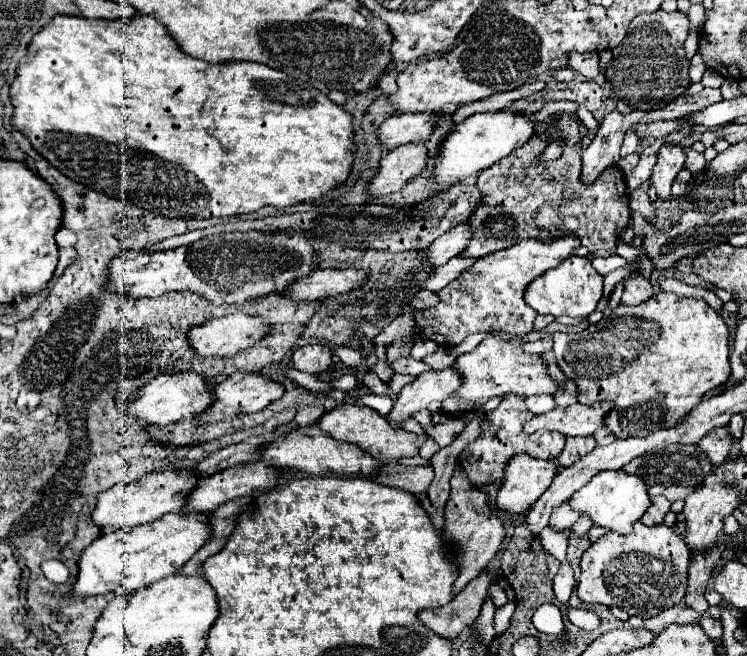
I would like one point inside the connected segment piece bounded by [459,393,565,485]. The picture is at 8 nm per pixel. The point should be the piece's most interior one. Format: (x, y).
(502, 436)

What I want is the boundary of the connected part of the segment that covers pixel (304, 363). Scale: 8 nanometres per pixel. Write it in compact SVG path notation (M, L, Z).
M305 345L305 347L297 347L293 351L291 363L299 371L305 371L305 373L311 373L311 375L319 375L319 373L329 369L331 357L333 357L333 353L325 345Z

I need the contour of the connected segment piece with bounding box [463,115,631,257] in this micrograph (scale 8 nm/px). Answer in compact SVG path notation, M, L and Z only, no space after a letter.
M565 115L557 119L555 125L563 127L565 133L565 151L557 161L539 161L541 151L547 147L547 137L533 135L521 149L479 173L477 187L485 195L485 201L469 219L469 225L473 225L473 239L463 251L465 257L485 257L525 239L549 243L553 237L561 237L569 231L573 231L591 253L617 247L619 233L631 221L629 189L625 185L623 173L617 167L609 167L593 185L585 187L579 181L579 123Z

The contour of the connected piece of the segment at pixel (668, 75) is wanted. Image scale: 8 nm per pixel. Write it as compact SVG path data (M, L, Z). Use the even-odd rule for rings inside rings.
M681 11L665 13L641 13L631 21L627 37L619 47L613 49L613 59L605 71L611 85L611 97L627 103L631 109L651 111L663 109L667 103L675 101L691 85L689 61L685 57L683 41L687 39L689 21Z

